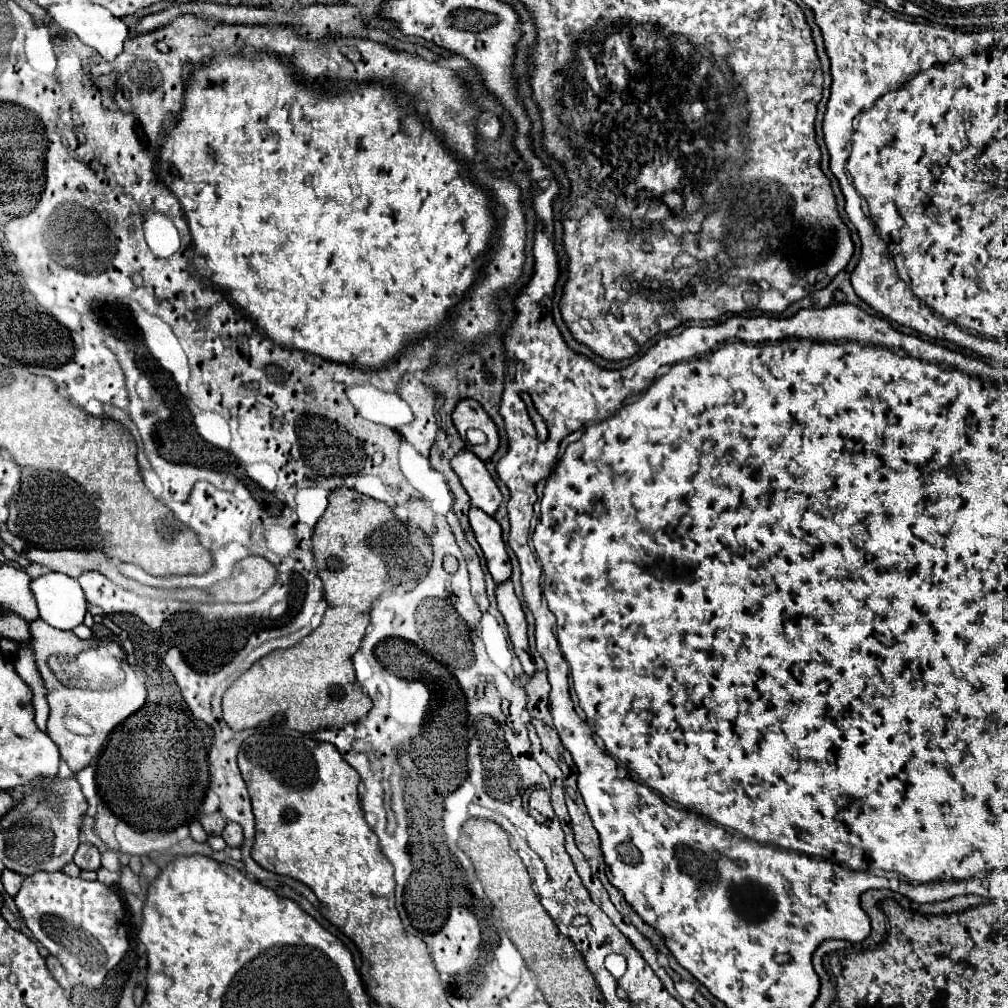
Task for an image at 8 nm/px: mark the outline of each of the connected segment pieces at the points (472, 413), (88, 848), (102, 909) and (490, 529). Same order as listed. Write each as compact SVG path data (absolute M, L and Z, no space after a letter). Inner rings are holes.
M465 398L461 402L457 402L455 410L453 410L453 424L457 428L457 432L461 436L465 436L465 432L469 428L477 428L481 432L485 432L487 436L487 442L481 444L481 446L473 446L473 444L467 444L467 448L477 454L481 460L487 460L493 456L493 452L497 450L499 446L499 434L497 434L497 428L493 424L493 420L487 416L487 412L477 404L477 400L471 400L471 398Z
M81 844L75 852L73 862L81 868L81 870L99 870L101 868L101 860L99 860L99 850L93 844Z
M37 872L23 880L15 904L33 936L63 964L71 978L87 988L99 988L107 972L128 951L125 907L113 886L71 878L65 872Z
M479 508L469 510L469 524L475 532L475 538L485 554L487 568L497 584L511 578L511 562L501 538L501 526L493 516L485 516L485 512L479 512Z

